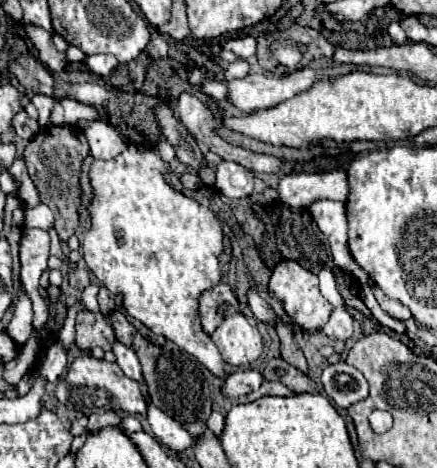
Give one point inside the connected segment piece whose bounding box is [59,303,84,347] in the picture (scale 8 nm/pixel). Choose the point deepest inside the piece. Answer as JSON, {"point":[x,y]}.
{"point":[67,335]}

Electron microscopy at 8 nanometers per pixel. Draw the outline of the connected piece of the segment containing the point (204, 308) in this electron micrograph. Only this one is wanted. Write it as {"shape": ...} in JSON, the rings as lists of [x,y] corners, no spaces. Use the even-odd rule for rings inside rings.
{"shape":[[[223,281],[207,289],[199,299],[199,317],[207,333],[213,333],[227,313],[237,313],[237,311],[239,311],[239,301],[231,291],[231,287]]]}

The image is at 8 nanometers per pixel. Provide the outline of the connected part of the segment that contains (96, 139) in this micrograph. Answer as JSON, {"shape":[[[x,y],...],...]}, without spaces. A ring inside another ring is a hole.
{"shape":[[[95,121],[85,129],[85,137],[91,147],[91,155],[95,159],[107,159],[115,157],[125,149],[123,137],[107,123],[107,121]]]}

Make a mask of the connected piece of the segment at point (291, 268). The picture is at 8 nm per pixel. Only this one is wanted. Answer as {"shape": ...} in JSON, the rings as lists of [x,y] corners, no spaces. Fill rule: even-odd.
{"shape":[[[283,259],[271,275],[269,281],[269,289],[277,295],[277,299],[283,303],[287,315],[309,335],[319,333],[323,329],[323,325],[329,321],[329,313],[331,313],[331,305],[327,303],[327,299],[321,295],[319,291],[319,277],[307,269],[303,269],[297,261],[287,261]]]}

